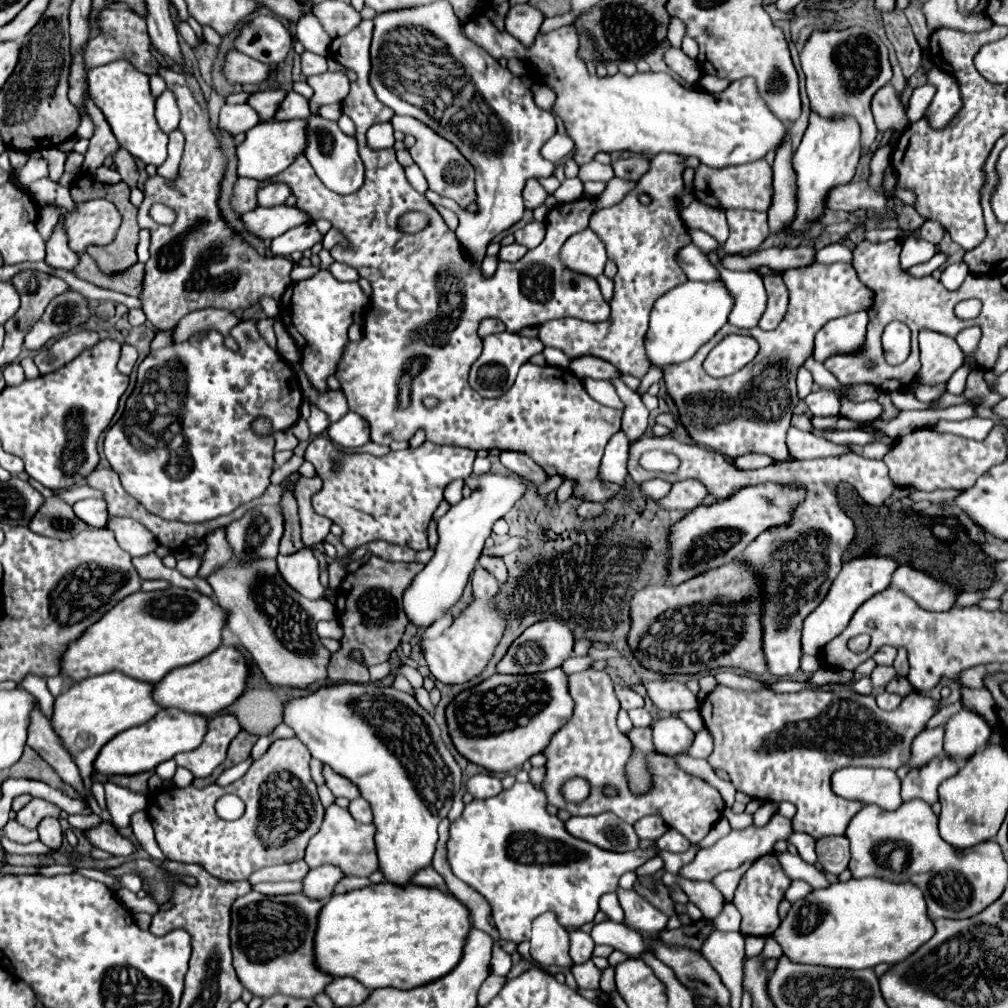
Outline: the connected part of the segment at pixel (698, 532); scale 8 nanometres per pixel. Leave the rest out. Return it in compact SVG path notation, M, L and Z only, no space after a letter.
M762 483L756 487L744 487L736 495L718 501L710 507L696 507L690 515L686 515L672 527L670 583L678 585L708 569L716 569L720 565L730 563L748 547L748 543L752 543L752 539L756 539L756 535L760 535L760 531L790 523L792 507L798 501L804 501L804 487L780 487L774 483Z

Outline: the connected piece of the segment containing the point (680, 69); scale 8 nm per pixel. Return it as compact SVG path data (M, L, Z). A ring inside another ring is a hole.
M668 47L668 51L664 53L664 61L666 65L678 73L688 85L696 85L698 79L698 63L684 55L682 49L676 47Z

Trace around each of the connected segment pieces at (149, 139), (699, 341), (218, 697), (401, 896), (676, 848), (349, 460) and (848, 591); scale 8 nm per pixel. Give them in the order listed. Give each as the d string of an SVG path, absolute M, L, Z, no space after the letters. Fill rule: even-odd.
M116 59L112 63L92 67L88 71L88 83L90 83L90 97L96 103L96 107L104 113L116 141L120 147L130 151L134 157L142 159L144 163L162 165L166 161L166 145L168 135L158 127L154 117L154 103L156 99L150 93L148 75L140 73L132 63L124 59Z
M688 281L684 285L674 287L666 295L662 295L652 309L650 329L644 341L644 349L650 365L660 369L668 365L676 365L688 361L704 343L708 343L726 323L728 313L732 309L732 297L724 283L694 283Z
M220 645L214 653L208 657L200 659L198 663L178 667L170 671L154 691L154 699L162 707L176 707L186 713L198 713L198 715L216 715L224 711L228 705L232 705L242 691L246 689L246 679L248 679L250 665L246 657L230 645Z
M384 881L330 897L318 917L314 953L316 963L324 973L360 979L360 983L370 991L380 987L414 989L448 975L460 963L470 929L470 911L462 907L462 903L450 893L434 887L420 887L414 883L392 885Z
M514 783L514 787L504 789L496 797L488 799L474 799L470 805L466 805L464 813L452 823L450 827L450 841L448 841L448 863L458 879L474 887L478 893L482 893L490 907L492 907L492 917L496 923L496 929L502 939L522 943L528 941L530 935L530 925L532 921L546 913L552 911L558 917L558 923L568 927L582 927L584 923L594 921L594 915L598 913L598 901L604 893L612 893L618 889L618 879L626 871L636 871L642 867L646 861L656 857L660 851L672 851L672 853L682 853L688 851L690 841L684 839L684 835L676 831L664 833L654 847L650 849L636 849L630 853L614 853L600 849L588 841L572 837L564 821L558 819L558 815L550 815L546 811L546 795L538 791L532 783Z
M324 435L314 437L304 455L304 459L316 467L324 483L322 491L312 497L314 511L344 529L342 543L346 549L384 539L394 545L408 545L416 551L428 549L428 525L432 513L444 499L444 487L458 477L470 477L474 457L476 451L472 449L436 445L430 441L424 441L424 445L416 449L390 451L384 457L370 453L346 455Z
M856 557L842 565L842 571L838 579L832 583L826 599L818 605L814 613L810 613L804 621L802 631L802 649L806 655L820 655L824 645L832 641L836 635L840 635L846 625L850 623L854 611L868 601L872 595L884 591L892 581L892 571L896 571L898 563L890 557Z

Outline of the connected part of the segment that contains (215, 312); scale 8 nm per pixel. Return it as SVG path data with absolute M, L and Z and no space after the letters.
M200 309L200 311L194 311L194 313L186 315L180 321L180 325L172 333L172 343L182 343L184 339L192 337L194 333L216 329L216 331L222 331L226 347L237 351L238 345L229 335L230 329L234 325L238 325L238 317L234 313L230 313L230 311L224 311L224 309Z

